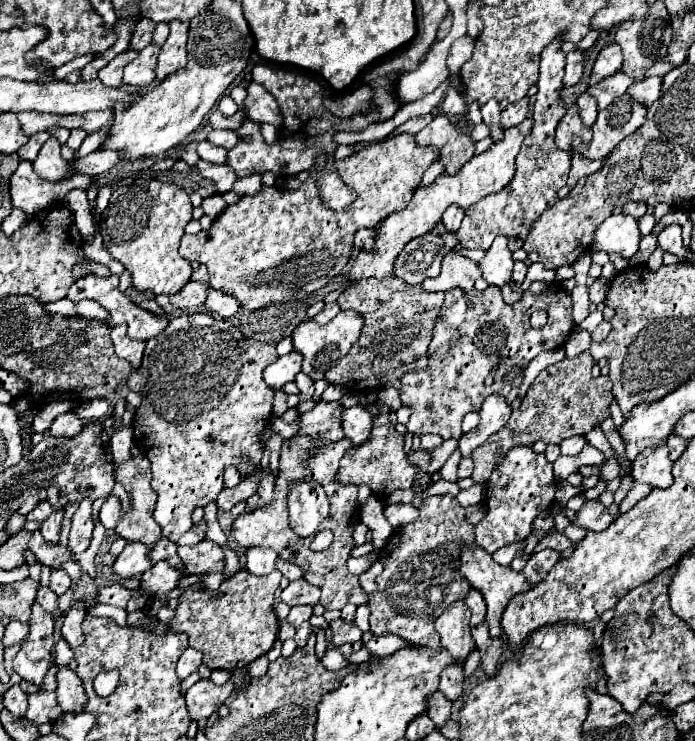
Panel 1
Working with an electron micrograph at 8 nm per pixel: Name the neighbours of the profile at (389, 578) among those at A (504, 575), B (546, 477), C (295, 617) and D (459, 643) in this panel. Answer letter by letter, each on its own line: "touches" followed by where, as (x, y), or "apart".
A: touches (460, 565)
B: touches (474, 533)
C: apart
D: touches (439, 615)

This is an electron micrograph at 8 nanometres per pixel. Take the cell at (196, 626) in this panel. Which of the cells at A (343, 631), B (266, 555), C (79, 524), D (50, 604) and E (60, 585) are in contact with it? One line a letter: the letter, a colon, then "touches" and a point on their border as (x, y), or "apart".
A: apart
B: touches (258, 575)
C: apart
D: apart
E: apart

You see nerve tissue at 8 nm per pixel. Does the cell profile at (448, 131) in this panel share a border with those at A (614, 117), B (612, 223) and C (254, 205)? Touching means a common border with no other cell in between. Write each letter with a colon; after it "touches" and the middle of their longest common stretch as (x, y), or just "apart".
A: apart
B: apart
C: touches (427, 145)

